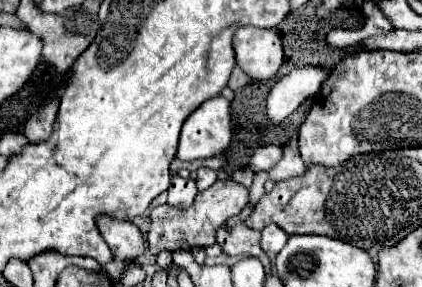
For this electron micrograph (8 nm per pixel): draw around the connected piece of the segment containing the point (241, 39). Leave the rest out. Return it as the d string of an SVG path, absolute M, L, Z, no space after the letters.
M238 27L232 45L236 65L254 81L272 79L284 63L282 41L276 29Z

